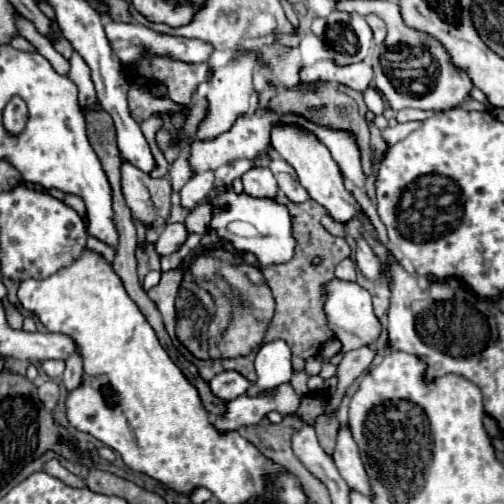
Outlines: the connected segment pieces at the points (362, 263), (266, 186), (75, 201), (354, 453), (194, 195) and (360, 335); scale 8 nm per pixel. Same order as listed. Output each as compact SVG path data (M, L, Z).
M360 237L360 239L358 239L356 265L358 265L358 269L362 271L362 275L364 275L364 277L374 279L374 281L378 281L378 279L380 279L382 263L380 263L380 259L376 257L376 253L374 253L372 245L370 245L364 237Z
M254 167L254 169L246 171L242 175L242 183L244 183L244 191L248 191L248 195L256 195L256 197L276 195L276 191L278 191L276 179L268 171L268 167Z
M52 189L52 191L48 191L52 197L56 197L56 199L60 199L60 201L64 201L64 203L68 203L80 217L86 217L86 207L84 207L84 201L80 199L80 197L76 197L76 195L66 195L66 193L62 193L62 191L56 191L56 189Z
M348 425L338 429L332 459L334 459L340 475L348 483L348 487L352 487L352 489L356 489L356 491L360 491L364 495L370 495L370 483L368 483L362 459L358 455L358 445L352 439L352 433L350 433Z
M204 171L204 173L196 173L180 191L182 197L182 207L186 209L194 209L198 203L202 203L210 191L214 187L214 173L212 171Z
M334 279L326 287L328 297L324 303L324 311L328 315L328 327L334 331L334 335L342 343L342 351L328 360L332 364L339 364L346 351L358 349L364 345L374 345L382 335L382 325L378 317L372 313L372 297L366 289L362 289L358 283L340 283L340 279Z

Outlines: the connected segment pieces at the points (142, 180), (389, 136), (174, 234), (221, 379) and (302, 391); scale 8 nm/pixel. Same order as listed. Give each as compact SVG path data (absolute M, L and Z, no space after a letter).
M122 163L122 193L132 211L134 221L160 229L170 215L170 183L168 179L152 179L148 173Z
M422 121L398 123L396 127L388 127L388 129L384 129L384 131L382 131L382 139L384 139L388 145L394 145L394 143L398 143L400 139L404 139L406 135L410 135L412 131L416 131L420 125L422 125Z
M168 223L162 231L160 231L160 239L156 243L156 251L164 257L170 255L174 251L178 251L182 247L182 243L188 237L188 229L184 223Z
M222 371L218 373L212 381L210 381L210 389L212 393L222 399L222 401L232 401L240 395L246 393L246 389L250 387L248 379L244 379L240 373L236 371Z
M298 371L292 375L292 387L294 391L300 395L300 397L306 397L308 395L308 389L306 389L306 381L308 381L308 375L304 371Z

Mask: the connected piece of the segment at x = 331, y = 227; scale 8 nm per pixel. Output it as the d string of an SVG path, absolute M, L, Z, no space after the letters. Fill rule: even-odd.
M324 217L322 219L322 225L332 233L332 235L338 235L338 237L344 237L344 233L346 233L346 225L342 225L342 223L338 223L338 221L334 221L332 217Z

